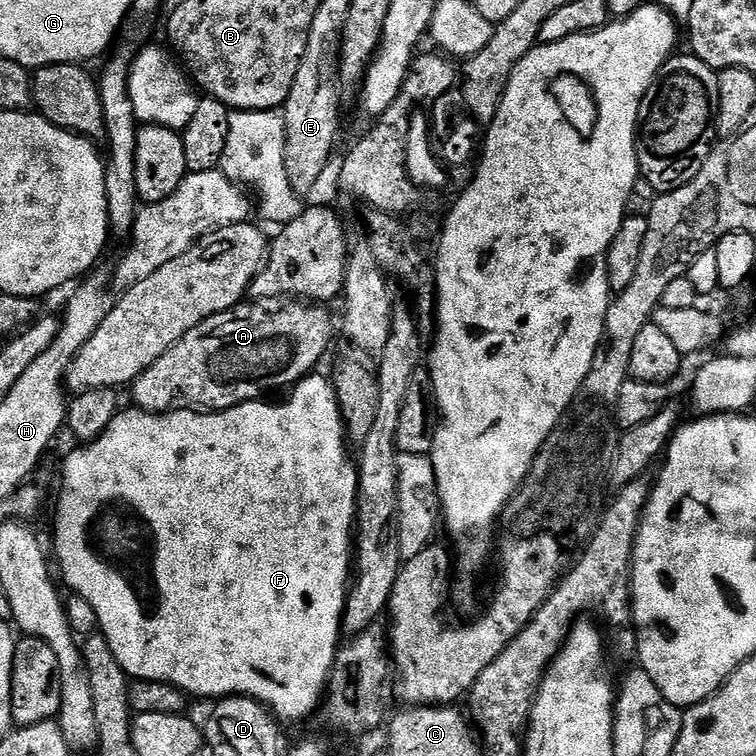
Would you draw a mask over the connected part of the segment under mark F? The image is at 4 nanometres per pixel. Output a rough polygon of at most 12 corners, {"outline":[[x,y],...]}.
{"outline":[[327,375],[121,410],[56,556],[132,680],[321,707],[355,463]]}

